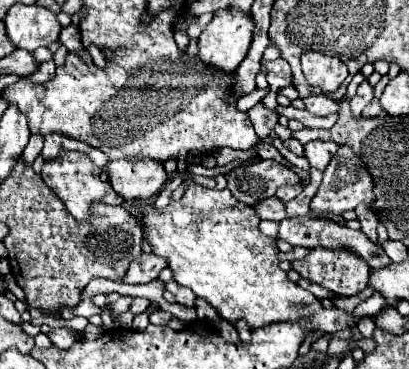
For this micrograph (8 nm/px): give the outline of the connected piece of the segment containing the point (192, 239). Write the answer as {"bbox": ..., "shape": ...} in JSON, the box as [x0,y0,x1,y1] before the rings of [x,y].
{"bbox":[139,183,323,331],"shape":[[[191,183],[179,201],[169,203],[161,211],[149,205],[143,209],[139,219],[143,223],[145,239],[153,243],[153,253],[169,261],[173,279],[179,285],[189,287],[197,297],[205,299],[209,305],[213,305],[219,317],[223,317],[231,325],[243,319],[247,321],[249,329],[255,331],[271,323],[307,319],[311,317],[311,313],[323,309],[321,301],[313,293],[301,289],[297,283],[287,279],[287,273],[279,267],[277,241],[259,231],[257,225],[261,219],[249,205],[237,201],[229,189],[203,189]]]}

